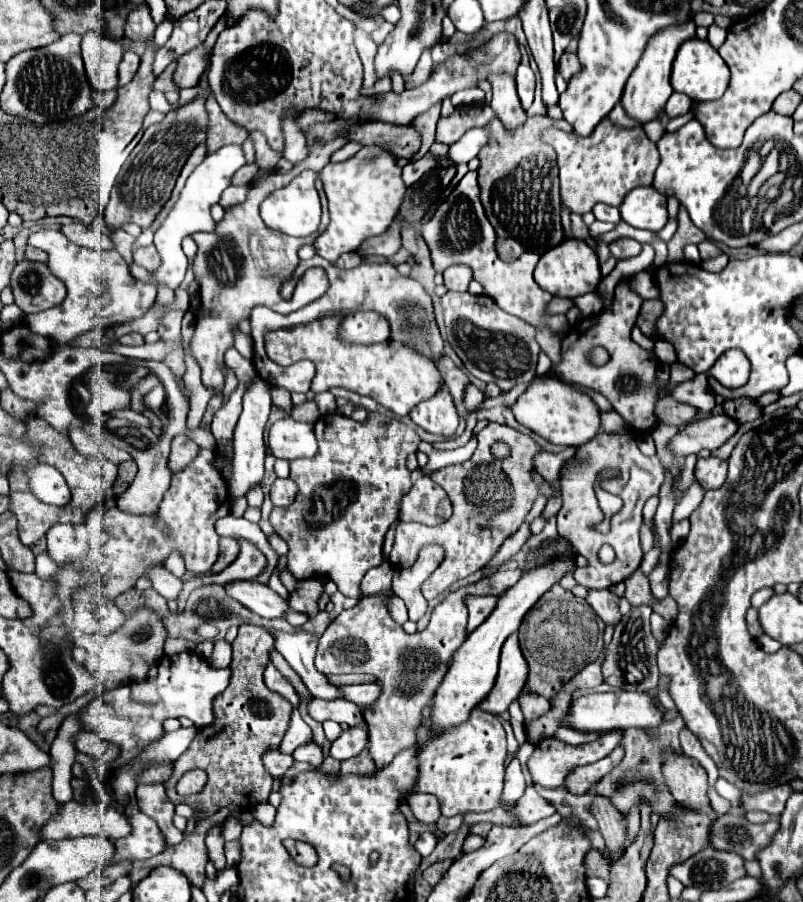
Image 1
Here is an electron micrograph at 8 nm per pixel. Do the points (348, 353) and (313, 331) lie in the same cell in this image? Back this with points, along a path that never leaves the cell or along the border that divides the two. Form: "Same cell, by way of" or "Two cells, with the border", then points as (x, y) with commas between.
Same cell, by way of (331, 343)

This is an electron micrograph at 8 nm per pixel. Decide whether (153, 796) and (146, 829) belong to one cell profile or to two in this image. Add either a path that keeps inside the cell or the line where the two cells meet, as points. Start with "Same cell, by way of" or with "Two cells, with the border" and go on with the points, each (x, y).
Two cells, with the border (142, 813), (156, 821), (161, 833), (167, 838), (169, 846)

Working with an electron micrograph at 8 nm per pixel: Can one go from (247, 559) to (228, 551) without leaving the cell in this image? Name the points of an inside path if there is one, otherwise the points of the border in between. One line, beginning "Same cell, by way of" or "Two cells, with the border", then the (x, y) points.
Two cells, with the border (211, 573), (221, 572), (222, 570), (224, 570), (224, 568), (227, 568), (237, 558), (237, 555), (239, 554), (239, 544), (236, 542), (235, 538)

